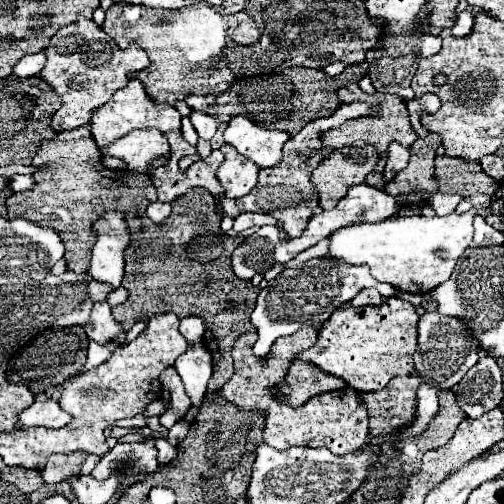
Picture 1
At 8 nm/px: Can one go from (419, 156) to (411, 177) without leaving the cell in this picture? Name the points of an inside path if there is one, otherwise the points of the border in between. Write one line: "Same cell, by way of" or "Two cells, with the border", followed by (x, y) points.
Same cell, by way of (413, 167)

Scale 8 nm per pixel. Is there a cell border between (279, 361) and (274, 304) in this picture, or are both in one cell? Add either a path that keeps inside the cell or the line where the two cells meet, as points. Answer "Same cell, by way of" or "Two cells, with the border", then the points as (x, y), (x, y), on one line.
Two cells, with the border (267, 357), (271, 347), (278, 338), (295, 334), (303, 325), (321, 325)

